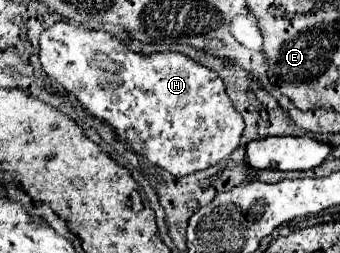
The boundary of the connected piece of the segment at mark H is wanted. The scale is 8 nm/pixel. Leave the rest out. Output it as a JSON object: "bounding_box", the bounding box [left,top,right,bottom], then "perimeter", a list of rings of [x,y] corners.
{"bounding_box":[39,20,244,176],"perimeter":[[[60,20],[44,31],[39,43],[44,72],[76,96],[90,114],[106,120],[118,132],[118,138],[128,142],[136,154],[146,156],[170,174],[188,176],[204,170],[218,164],[238,148],[244,120],[226,94],[226,84],[212,68],[202,66],[190,56],[182,52],[156,52],[148,56],[136,54],[120,38],[108,32],[88,30],[66,20]]]}

